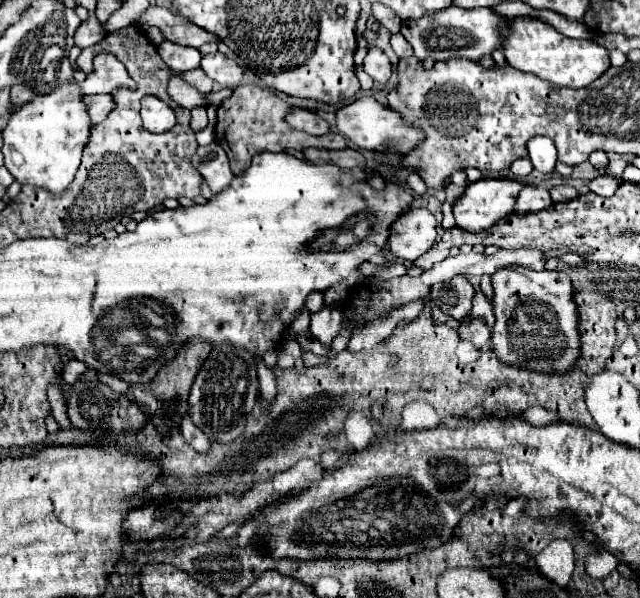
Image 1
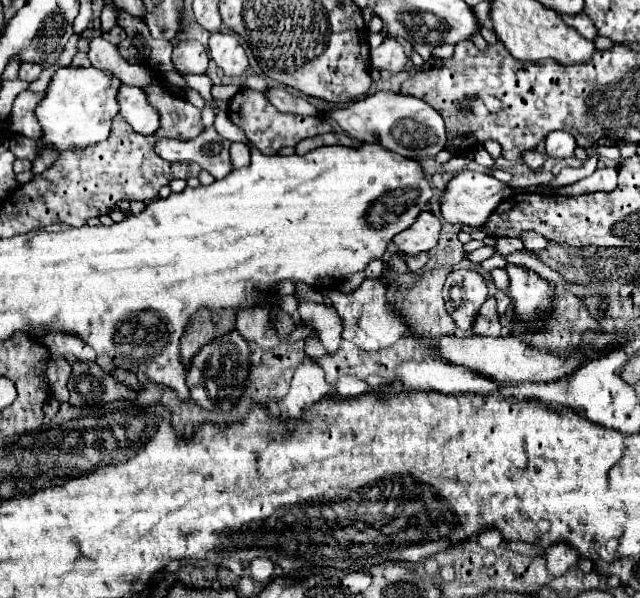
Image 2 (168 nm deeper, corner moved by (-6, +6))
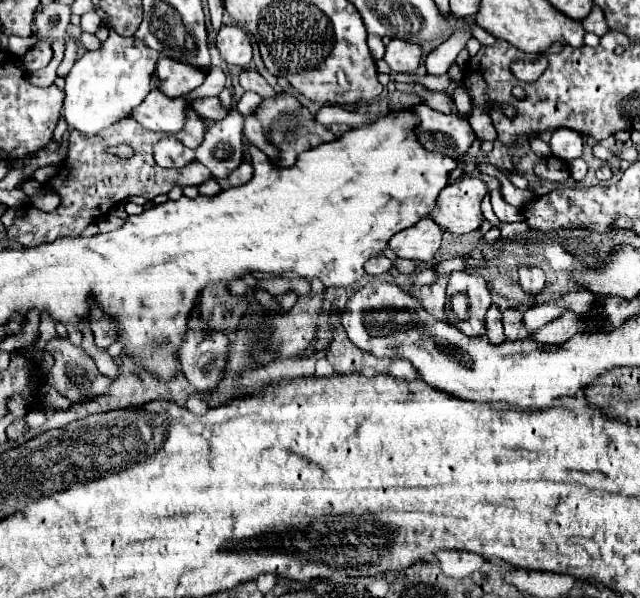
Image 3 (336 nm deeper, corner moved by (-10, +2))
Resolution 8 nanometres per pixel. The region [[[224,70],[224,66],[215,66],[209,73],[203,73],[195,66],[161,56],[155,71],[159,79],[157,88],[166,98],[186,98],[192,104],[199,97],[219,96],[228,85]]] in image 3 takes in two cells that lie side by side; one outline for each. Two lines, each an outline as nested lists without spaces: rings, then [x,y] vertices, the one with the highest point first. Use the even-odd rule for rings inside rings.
[[[161,56],[155,74],[159,79],[158,90],[169,99],[185,98],[204,82],[206,73],[195,66],[187,66],[174,59]]]
[[[224,66],[211,67],[210,72],[206,73],[204,82],[196,87],[196,90],[192,93],[185,96],[186,102],[192,104],[192,101],[199,99],[199,97],[219,96],[222,89],[225,89],[228,85],[224,70],[226,70]]]

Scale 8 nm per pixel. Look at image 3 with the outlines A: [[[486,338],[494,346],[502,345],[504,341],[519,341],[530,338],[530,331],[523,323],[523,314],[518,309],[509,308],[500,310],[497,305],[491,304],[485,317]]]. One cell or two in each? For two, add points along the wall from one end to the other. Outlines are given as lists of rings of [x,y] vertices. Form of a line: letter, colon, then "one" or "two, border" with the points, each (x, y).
A: two, border (501, 311), (503, 332), (507, 339)

